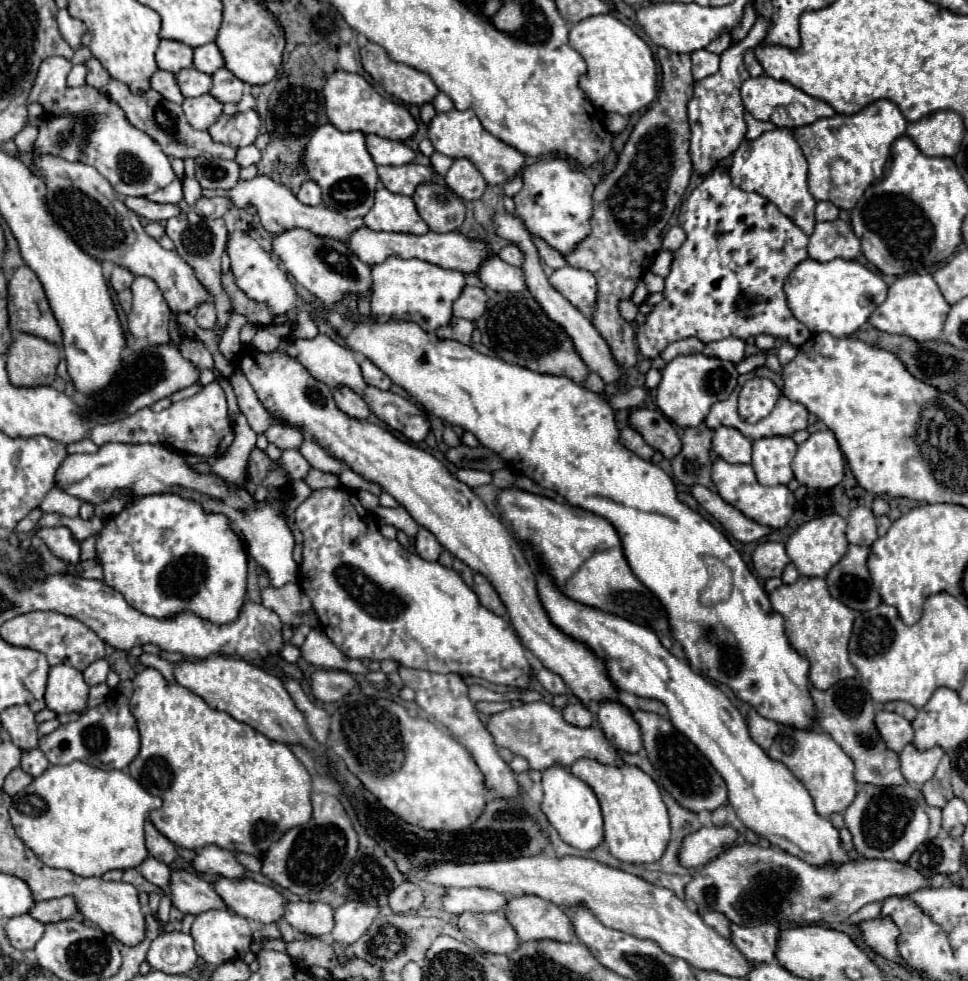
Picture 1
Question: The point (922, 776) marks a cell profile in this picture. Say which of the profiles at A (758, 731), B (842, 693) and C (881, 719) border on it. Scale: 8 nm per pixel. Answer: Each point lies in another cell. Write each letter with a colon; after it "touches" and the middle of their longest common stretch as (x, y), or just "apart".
A: apart
B: touches (900, 768)
C: touches (904, 747)

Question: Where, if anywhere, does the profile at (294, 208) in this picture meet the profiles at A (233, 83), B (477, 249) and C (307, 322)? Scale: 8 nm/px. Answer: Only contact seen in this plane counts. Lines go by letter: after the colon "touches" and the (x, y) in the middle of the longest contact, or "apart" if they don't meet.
A: apart
B: touches (352, 231)
C: apart

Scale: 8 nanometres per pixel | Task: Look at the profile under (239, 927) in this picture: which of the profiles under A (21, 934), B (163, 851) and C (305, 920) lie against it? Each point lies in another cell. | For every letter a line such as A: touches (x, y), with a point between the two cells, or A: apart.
A: apart
B: apart
C: apart

